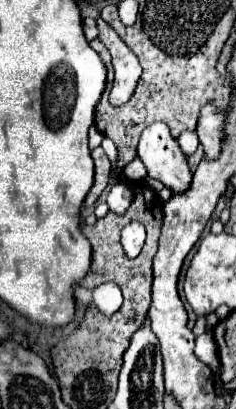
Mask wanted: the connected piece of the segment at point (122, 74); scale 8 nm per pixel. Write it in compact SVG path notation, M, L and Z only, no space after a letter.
M97 19L97 29L99 29L99 39L111 51L111 57L113 57L115 81L113 81L109 101L113 105L123 105L131 99L137 87L137 81L141 77L141 65L137 57L133 55L133 51L129 51L129 47L121 41L121 37L105 21Z

